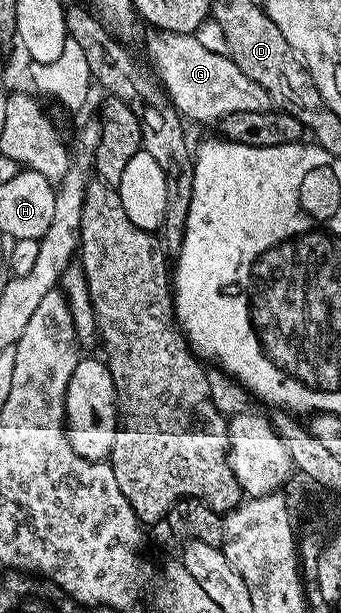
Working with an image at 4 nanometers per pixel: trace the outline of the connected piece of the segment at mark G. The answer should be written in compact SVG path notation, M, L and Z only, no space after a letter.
M151 29L146 38L146 54L154 65L157 81L165 92L171 105L175 106L183 119L194 122L214 122L227 118L232 112L260 112L271 109L272 103L268 92L256 84L256 80L248 80L240 68L225 53L217 54L208 52L200 44L200 40L194 34L177 34L167 30Z

